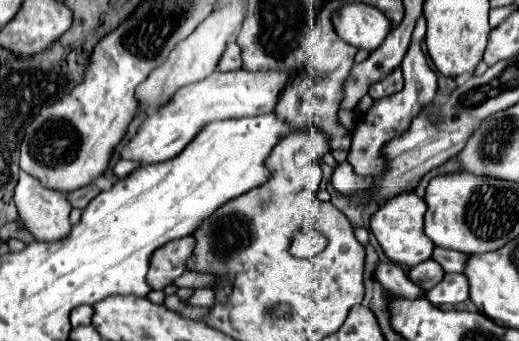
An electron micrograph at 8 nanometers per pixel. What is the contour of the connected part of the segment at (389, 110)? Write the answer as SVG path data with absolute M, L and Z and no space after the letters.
M421 16L421 20L417 20L415 30L413 30L413 42L411 42L407 54L405 54L405 58L401 62L405 88L401 92L389 96L389 98L375 100L373 106L369 108L369 112L365 114L365 118L355 128L353 144L351 144L351 150L347 154L347 162L353 166L355 174L359 174L359 176L373 176L373 178L379 176L379 172L383 170L381 146L385 142L389 142L393 136L399 136L401 132L405 132L405 128L409 128L413 116L417 116L421 112L421 108L435 98L437 76L429 68L427 58L425 58L425 54L423 54L423 50L419 46L423 42L423 38L425 38L425 30L427 30L427 22L425 22L425 16Z

